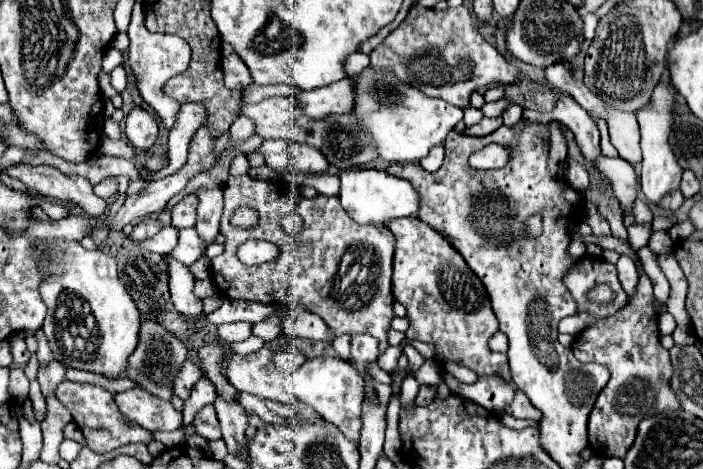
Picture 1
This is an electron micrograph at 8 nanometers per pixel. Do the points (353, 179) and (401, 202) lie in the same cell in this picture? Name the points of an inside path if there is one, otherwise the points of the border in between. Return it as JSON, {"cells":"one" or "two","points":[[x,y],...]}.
{"cells":"one","points":[[377,201]]}

